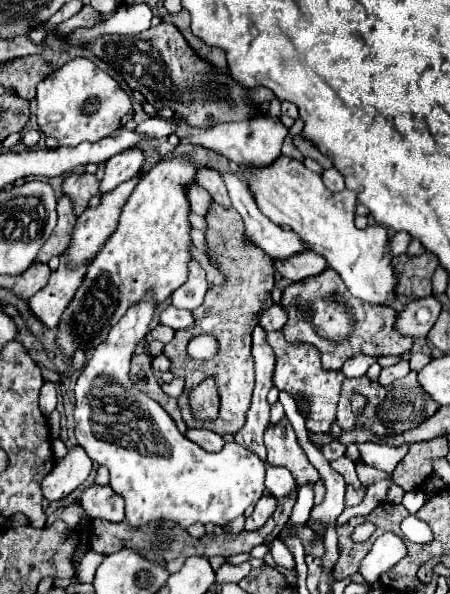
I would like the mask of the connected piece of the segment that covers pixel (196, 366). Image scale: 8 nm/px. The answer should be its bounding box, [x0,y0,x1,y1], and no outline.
[165,204,273,434]

